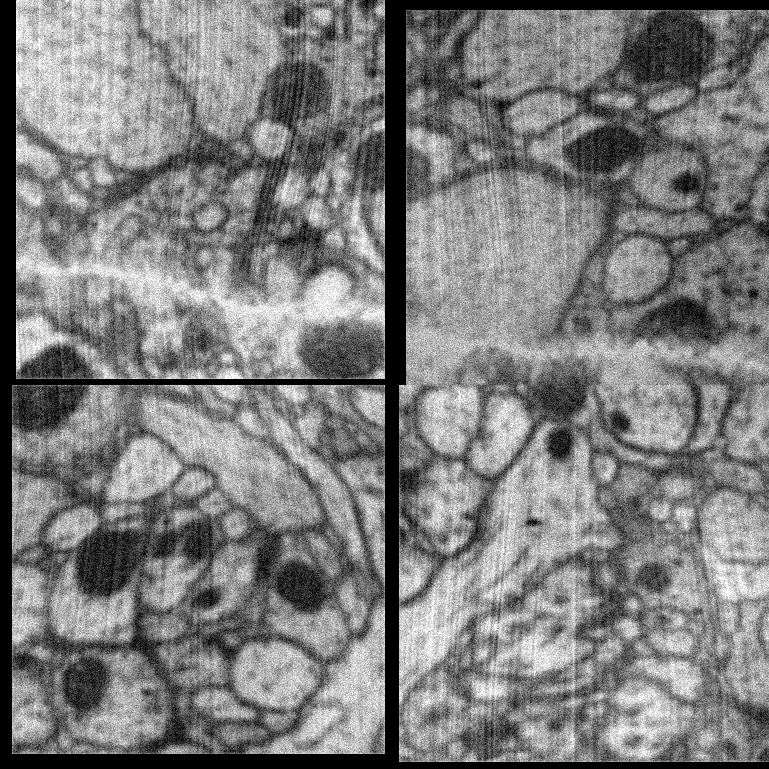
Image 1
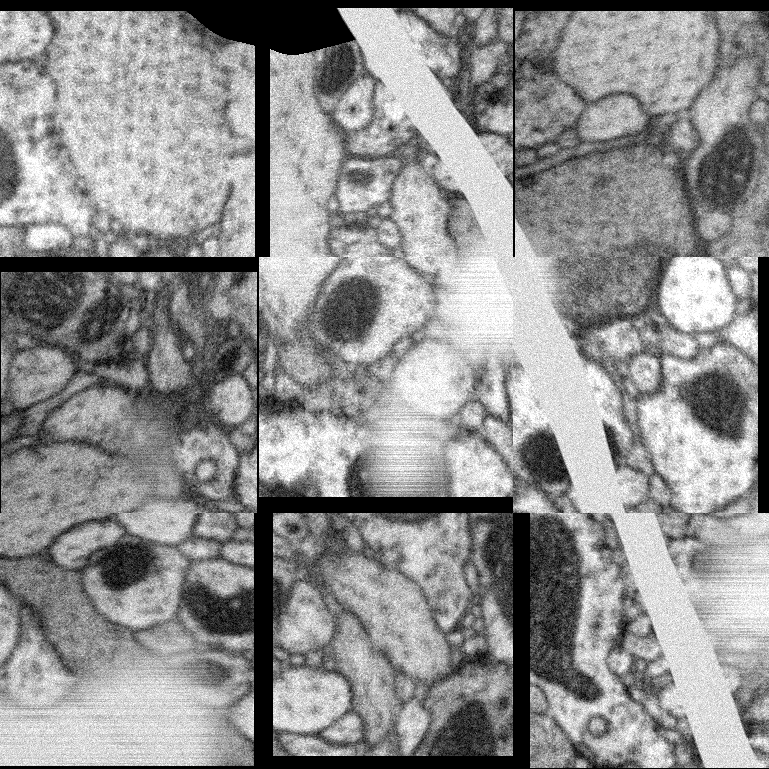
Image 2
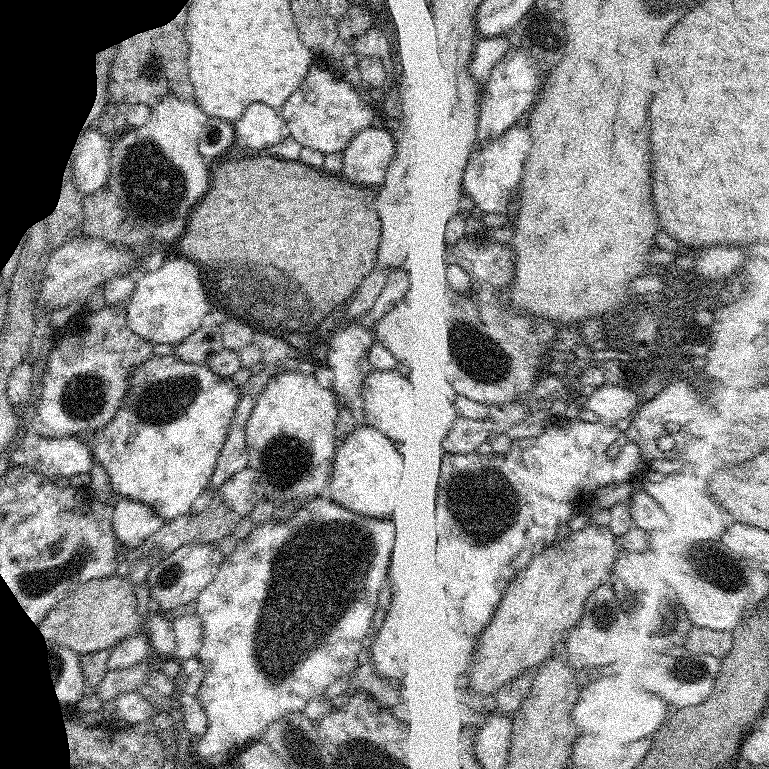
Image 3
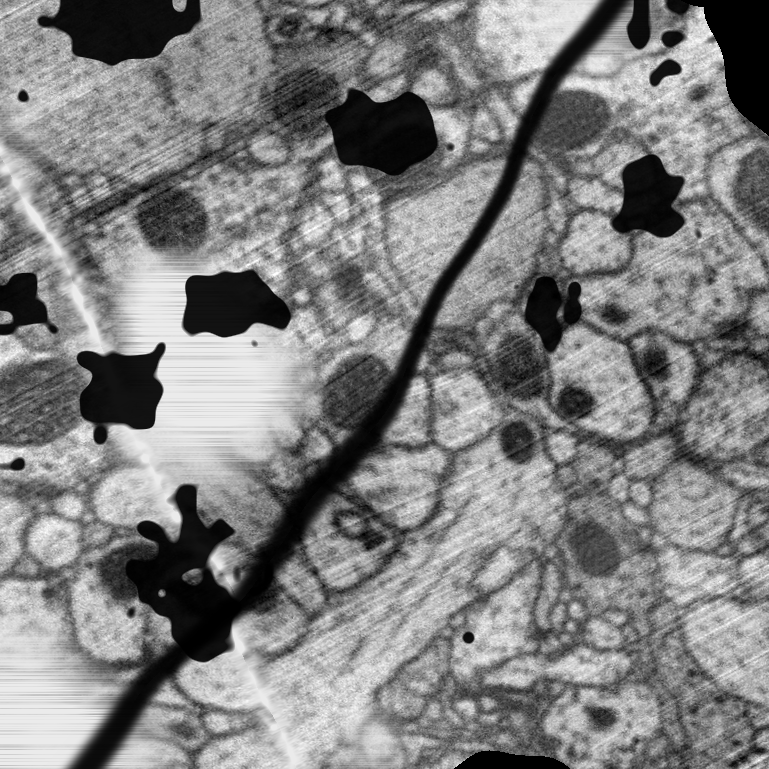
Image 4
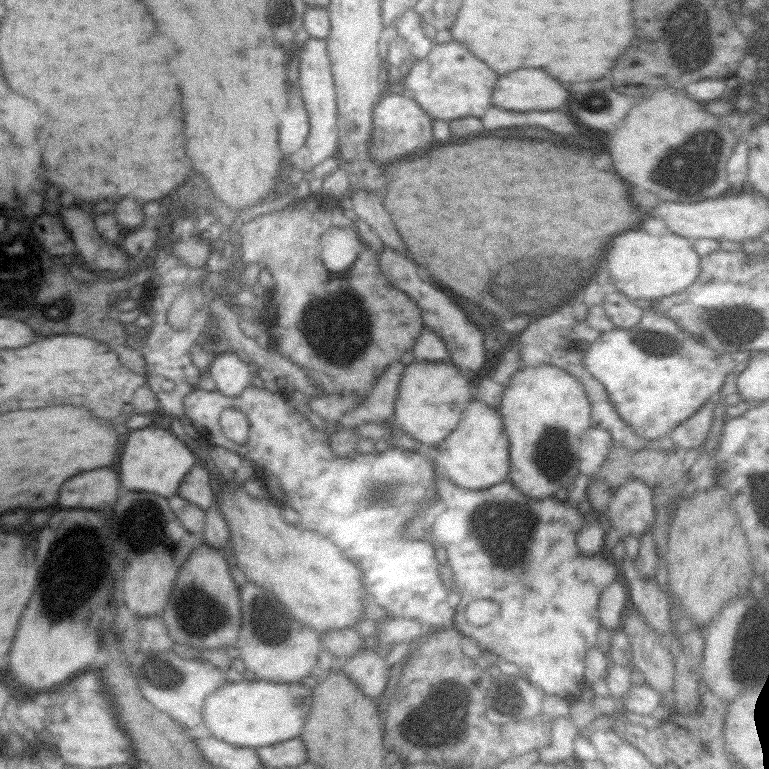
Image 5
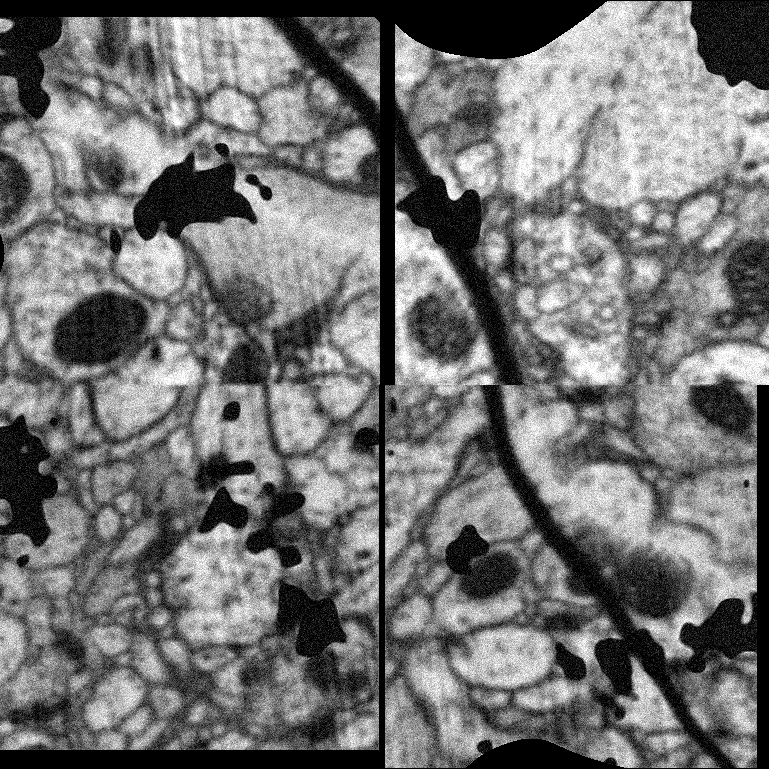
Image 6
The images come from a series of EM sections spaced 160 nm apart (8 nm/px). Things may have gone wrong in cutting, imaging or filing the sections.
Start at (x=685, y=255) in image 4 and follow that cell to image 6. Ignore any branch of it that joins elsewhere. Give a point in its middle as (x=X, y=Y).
(x=68, y=302)

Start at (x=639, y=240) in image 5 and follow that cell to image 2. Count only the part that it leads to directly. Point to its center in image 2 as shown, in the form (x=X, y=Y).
(x=695, y=292)

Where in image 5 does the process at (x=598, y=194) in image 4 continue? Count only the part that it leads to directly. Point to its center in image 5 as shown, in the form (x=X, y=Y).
(x=743, y=216)

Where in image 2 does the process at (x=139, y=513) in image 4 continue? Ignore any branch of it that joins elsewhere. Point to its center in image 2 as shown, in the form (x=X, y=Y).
(x=162, y=513)

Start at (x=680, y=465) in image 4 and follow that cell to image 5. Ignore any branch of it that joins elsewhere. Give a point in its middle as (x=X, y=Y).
(x=702, y=554)

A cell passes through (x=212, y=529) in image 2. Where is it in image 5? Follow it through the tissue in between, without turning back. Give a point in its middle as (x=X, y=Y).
(x=198, y=489)

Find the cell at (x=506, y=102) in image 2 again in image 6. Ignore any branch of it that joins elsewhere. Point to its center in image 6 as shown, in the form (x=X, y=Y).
(x=286, y=121)

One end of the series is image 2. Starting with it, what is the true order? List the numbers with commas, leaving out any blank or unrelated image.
2, 3, 5, 6, 1, 4

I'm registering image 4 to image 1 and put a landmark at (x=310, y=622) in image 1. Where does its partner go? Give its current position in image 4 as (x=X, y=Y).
(x=257, y=612)

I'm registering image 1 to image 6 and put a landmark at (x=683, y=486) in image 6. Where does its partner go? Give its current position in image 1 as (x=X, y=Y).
(x=93, y=467)

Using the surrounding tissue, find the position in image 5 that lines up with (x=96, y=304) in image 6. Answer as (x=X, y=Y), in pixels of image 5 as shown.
(x=708, y=304)

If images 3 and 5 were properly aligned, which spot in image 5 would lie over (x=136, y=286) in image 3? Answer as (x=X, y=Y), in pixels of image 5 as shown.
(x=700, y=244)

